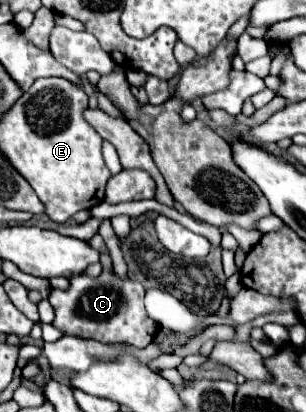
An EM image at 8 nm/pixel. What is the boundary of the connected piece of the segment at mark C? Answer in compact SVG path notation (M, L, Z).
M103 270L97 278L91 278L83 272L79 276L69 278L67 290L51 288L49 302L55 308L53 326L57 326L69 336L91 338L103 344L127 342L135 348L145 348L147 344L151 344L155 332L159 330L159 324L147 316L143 296L143 284L131 278L119 278L111 270Z

